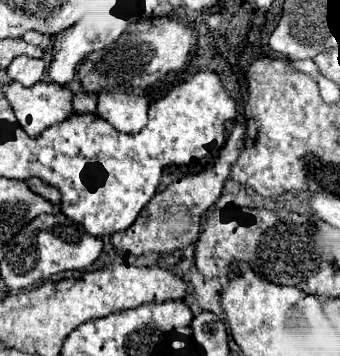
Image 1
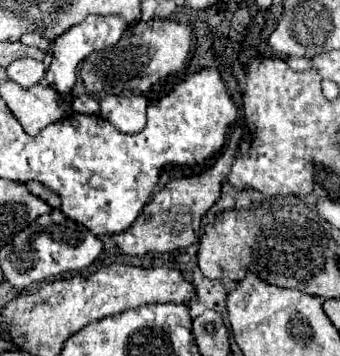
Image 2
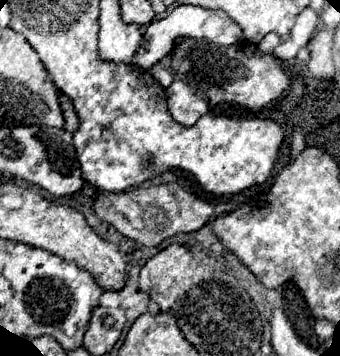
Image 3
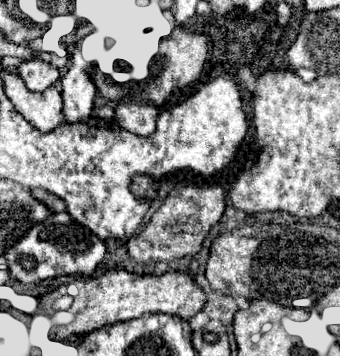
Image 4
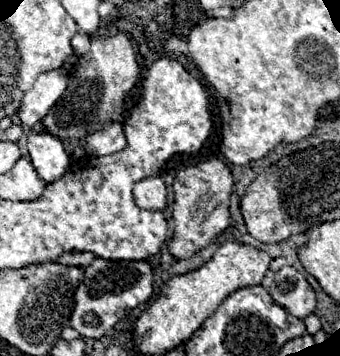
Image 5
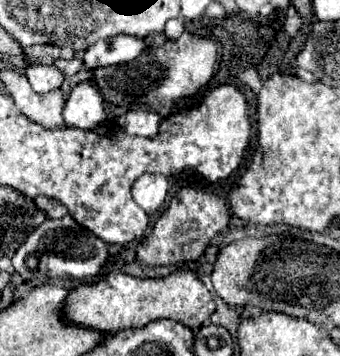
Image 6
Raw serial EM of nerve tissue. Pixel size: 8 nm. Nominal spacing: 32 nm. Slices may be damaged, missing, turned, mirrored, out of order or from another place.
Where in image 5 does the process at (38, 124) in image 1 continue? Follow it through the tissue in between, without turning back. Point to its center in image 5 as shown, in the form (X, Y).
(22, 183)

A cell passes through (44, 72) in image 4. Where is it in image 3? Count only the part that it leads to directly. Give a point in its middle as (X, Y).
(135, 9)

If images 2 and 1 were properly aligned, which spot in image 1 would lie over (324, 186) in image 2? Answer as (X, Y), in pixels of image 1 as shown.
(322, 186)

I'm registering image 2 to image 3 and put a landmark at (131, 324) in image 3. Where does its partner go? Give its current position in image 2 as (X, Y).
(228, 313)

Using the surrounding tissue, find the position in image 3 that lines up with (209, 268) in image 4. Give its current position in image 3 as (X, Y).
(150, 265)

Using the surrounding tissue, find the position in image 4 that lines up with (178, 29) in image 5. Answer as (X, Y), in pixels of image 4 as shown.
(256, 62)

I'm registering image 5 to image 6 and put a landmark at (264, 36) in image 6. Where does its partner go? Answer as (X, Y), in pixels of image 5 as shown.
(161, 1)

